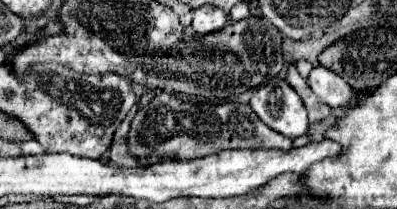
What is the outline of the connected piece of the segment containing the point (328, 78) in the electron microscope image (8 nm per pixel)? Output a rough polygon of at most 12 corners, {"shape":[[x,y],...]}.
{"shape":[[315,67],[307,83],[333,109],[357,97],[343,77]]}

